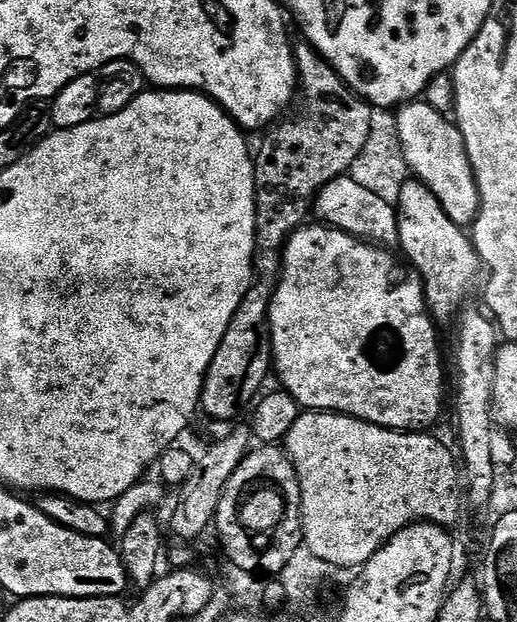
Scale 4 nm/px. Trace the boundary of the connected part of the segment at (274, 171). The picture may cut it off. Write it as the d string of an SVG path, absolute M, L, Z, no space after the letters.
M299 42L294 49L295 68L299 72L295 116L288 115L268 127L267 137L259 148L257 144L253 156L255 278L245 298L241 298L241 306L237 306L237 314L233 314L233 322L229 322L229 330L225 330L225 338L221 338L221 346L217 346L217 354L213 354L213 362L203 379L201 412L215 420L238 421L238 416L247 407L250 409L264 391L267 372L269 376L273 368L268 316L283 271L284 248L294 232L308 223L320 190L339 176L350 173L371 129L371 105L362 100L310 44Z

